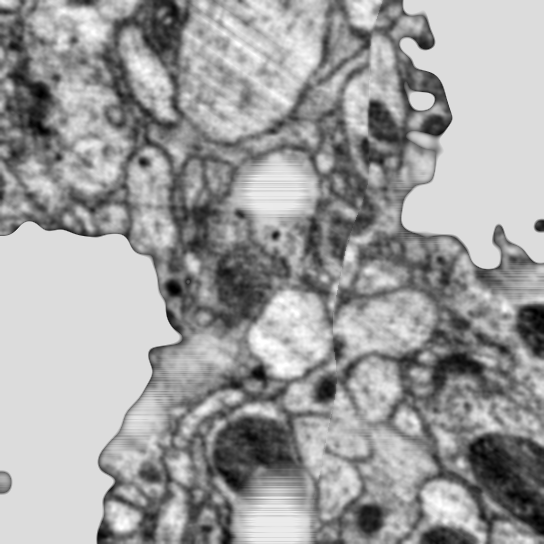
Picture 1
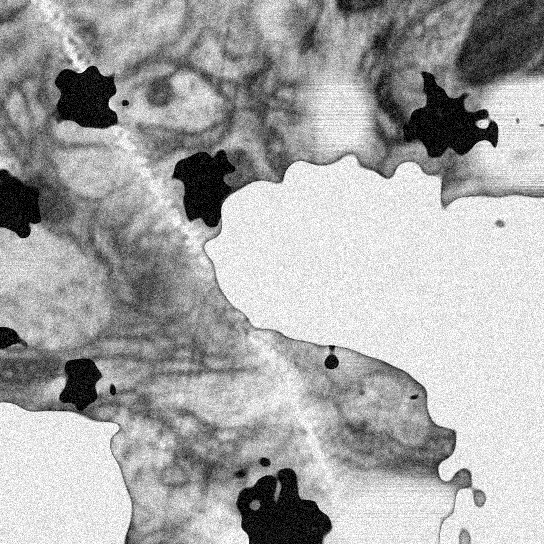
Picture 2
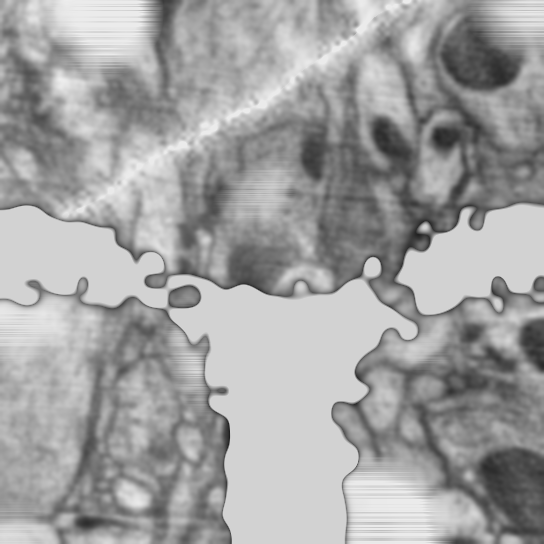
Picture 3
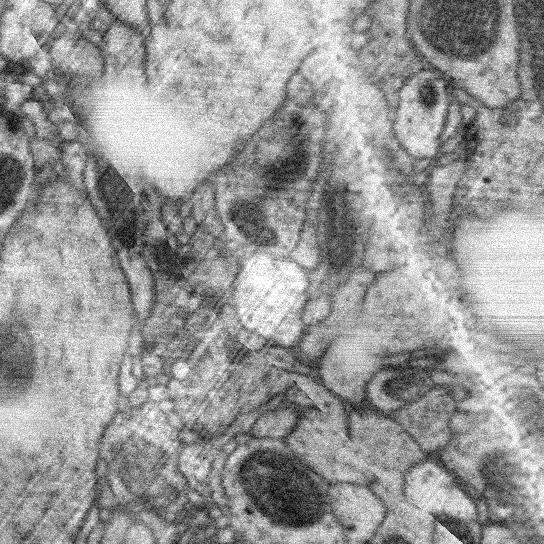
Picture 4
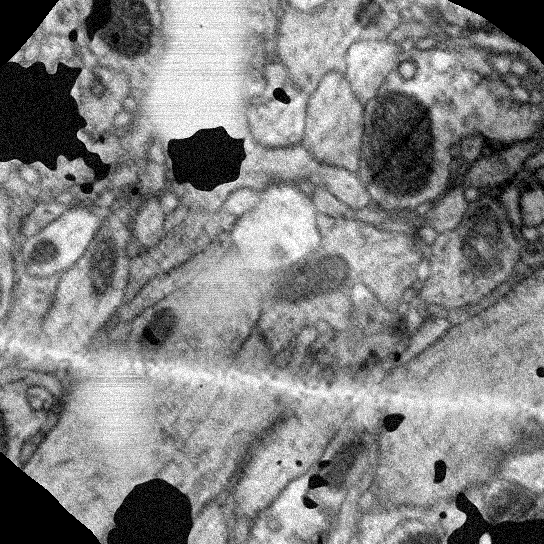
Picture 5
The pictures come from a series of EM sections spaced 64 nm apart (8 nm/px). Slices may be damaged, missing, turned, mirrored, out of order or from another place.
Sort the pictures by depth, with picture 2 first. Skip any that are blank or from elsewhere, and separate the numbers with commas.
2, 1, 3, 5, 4

